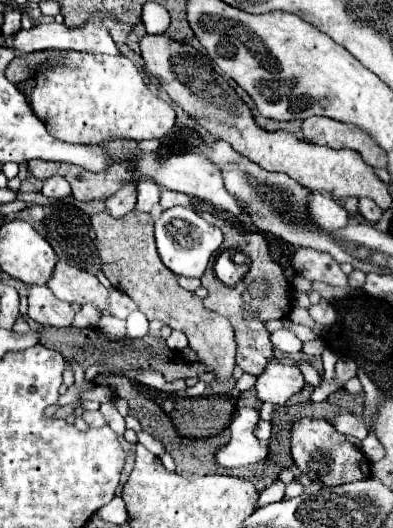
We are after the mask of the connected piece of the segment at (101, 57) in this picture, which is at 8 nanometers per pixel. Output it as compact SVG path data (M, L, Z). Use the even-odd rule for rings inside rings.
M69 50L63 56L61 66L35 78L35 88L31 92L31 106L35 114L45 122L47 132L51 136L71 144L97 144L109 138L133 138L133 140L163 138L175 126L175 110L167 106L165 100L151 94L135 64L123 54L109 56L109 54L85 54Z

